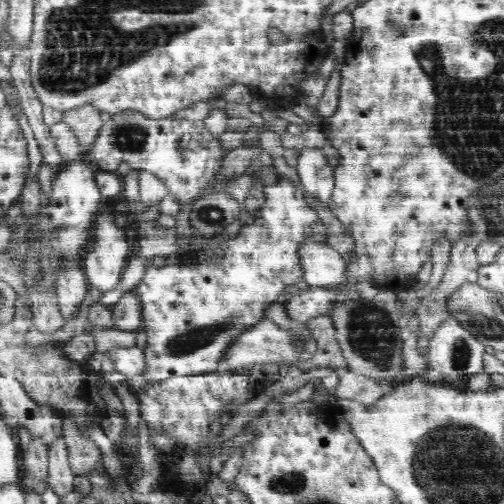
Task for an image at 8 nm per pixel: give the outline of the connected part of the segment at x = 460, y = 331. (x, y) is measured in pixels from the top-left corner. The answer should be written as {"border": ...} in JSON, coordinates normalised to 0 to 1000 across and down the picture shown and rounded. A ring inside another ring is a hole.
{"border":[[[893,629],[865,651],[851,675],[849,698],[841,704],[847,710],[847,730],[879,746],[875,762],[907,770],[929,746],[958,738],[960,688],[946,669],[913,645],[913,637]]]}

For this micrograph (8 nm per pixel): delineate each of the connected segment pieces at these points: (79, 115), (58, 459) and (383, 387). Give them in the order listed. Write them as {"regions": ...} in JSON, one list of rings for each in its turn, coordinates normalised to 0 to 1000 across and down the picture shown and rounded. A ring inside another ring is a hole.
{"regions":[[[[171,206],[163,214],[129,222],[125,242],[139,248],[139,256],[151,264],[167,312],[177,312],[177,294],[206,246],[200,224],[179,206]]],[[[119,865],[95,885],[95,968],[103,970],[127,998],[135,998],[147,976],[149,940],[137,923],[129,869]]],[[[698,736],[679,742],[665,770],[667,788],[694,792],[714,802],[734,806],[758,786],[778,778],[782,764],[752,760],[740,750],[706,742]]]]}

